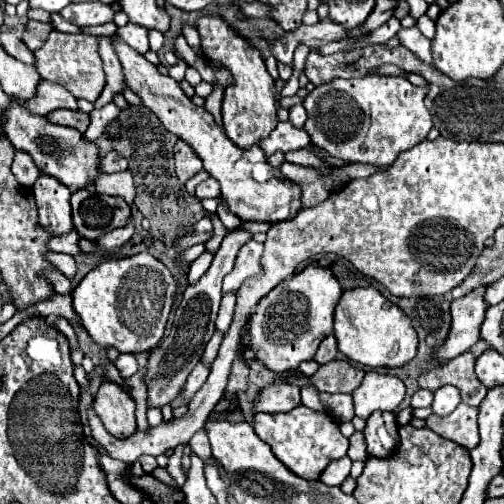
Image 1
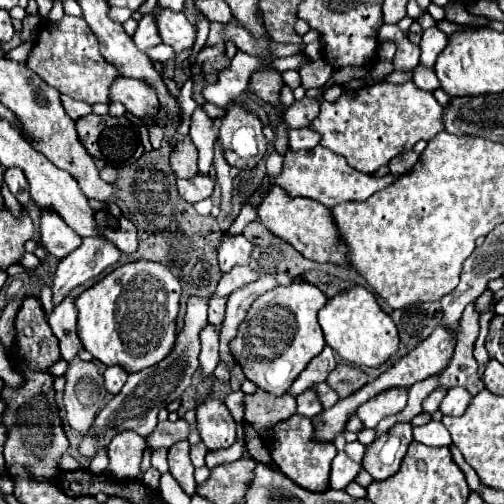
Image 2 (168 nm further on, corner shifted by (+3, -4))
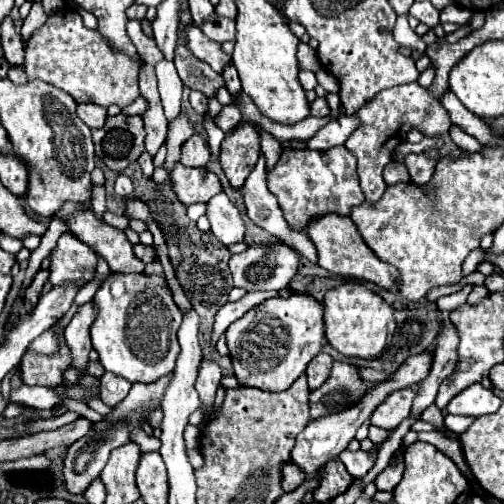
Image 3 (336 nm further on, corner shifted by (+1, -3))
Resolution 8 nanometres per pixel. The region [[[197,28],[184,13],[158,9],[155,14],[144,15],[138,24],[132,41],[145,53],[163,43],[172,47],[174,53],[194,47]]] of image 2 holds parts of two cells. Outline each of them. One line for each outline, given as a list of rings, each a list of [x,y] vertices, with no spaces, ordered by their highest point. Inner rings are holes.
[[[158,9],[155,14],[163,44],[172,47],[174,53],[181,53],[182,50],[194,47],[197,28],[190,23],[184,13]]]
[[[150,13],[142,17],[136,33],[133,34],[132,41],[144,53],[162,43],[162,38],[157,28],[156,14]]]

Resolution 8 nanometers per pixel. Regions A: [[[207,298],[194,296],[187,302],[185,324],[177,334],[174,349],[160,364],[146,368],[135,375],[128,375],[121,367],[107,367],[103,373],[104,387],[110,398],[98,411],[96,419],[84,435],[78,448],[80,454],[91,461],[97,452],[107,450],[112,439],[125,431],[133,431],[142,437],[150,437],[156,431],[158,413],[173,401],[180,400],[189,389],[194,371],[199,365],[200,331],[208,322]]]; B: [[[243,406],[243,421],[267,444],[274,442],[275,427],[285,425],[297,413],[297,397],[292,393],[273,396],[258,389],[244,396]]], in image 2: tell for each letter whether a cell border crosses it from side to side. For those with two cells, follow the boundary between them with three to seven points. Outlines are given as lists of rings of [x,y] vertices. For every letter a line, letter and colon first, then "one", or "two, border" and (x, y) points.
A: two, border (128, 375), (121, 389), (110, 397)
B: one

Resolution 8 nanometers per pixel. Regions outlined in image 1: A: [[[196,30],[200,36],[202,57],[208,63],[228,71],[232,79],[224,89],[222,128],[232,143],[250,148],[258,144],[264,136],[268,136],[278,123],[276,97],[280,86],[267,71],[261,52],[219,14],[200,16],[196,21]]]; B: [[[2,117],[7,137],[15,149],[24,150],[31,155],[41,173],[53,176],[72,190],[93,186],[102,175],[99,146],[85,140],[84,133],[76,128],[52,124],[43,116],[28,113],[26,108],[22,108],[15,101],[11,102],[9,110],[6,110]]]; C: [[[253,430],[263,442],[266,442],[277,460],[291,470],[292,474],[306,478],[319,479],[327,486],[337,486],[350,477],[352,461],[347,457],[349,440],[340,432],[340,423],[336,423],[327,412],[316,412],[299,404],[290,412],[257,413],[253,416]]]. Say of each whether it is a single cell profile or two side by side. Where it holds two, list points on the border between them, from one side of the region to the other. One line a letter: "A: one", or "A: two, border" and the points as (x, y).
A: one
B: one
C: two, border (346, 457), (334, 459), (320, 473), (319, 478)

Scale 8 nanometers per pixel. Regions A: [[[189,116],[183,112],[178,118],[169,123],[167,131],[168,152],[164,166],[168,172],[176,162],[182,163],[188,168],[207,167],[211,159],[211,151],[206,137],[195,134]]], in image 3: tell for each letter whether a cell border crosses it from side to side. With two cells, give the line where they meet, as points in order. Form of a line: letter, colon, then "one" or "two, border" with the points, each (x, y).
A: two, border (194, 134), (181, 145), (179, 161)

